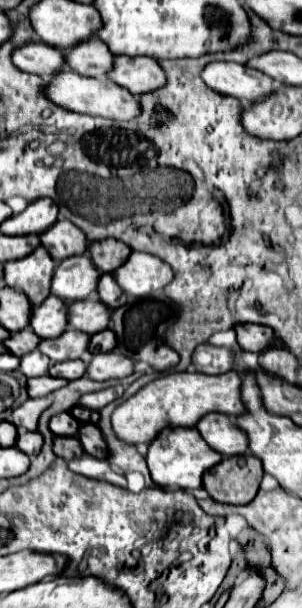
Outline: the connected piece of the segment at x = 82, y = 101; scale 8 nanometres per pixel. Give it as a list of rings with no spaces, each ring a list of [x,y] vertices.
[[[64,70],[50,80],[48,96],[62,108],[68,108],[68,110],[74,110],[80,114],[102,116],[108,120],[124,120],[126,122],[126,120],[134,120],[140,114],[140,100],[134,94],[130,94],[126,88],[98,80],[98,78],[86,78],[76,72],[70,72],[70,70]]]

